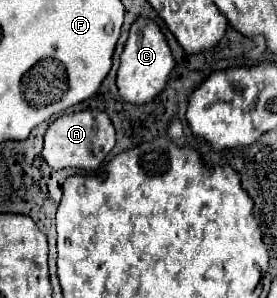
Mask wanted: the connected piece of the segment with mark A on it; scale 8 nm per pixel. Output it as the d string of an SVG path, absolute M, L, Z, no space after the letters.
M83 110L75 114L65 114L57 118L45 132L43 160L53 170L77 168L77 170L97 170L105 156L115 146L115 128L105 112L99 110Z

